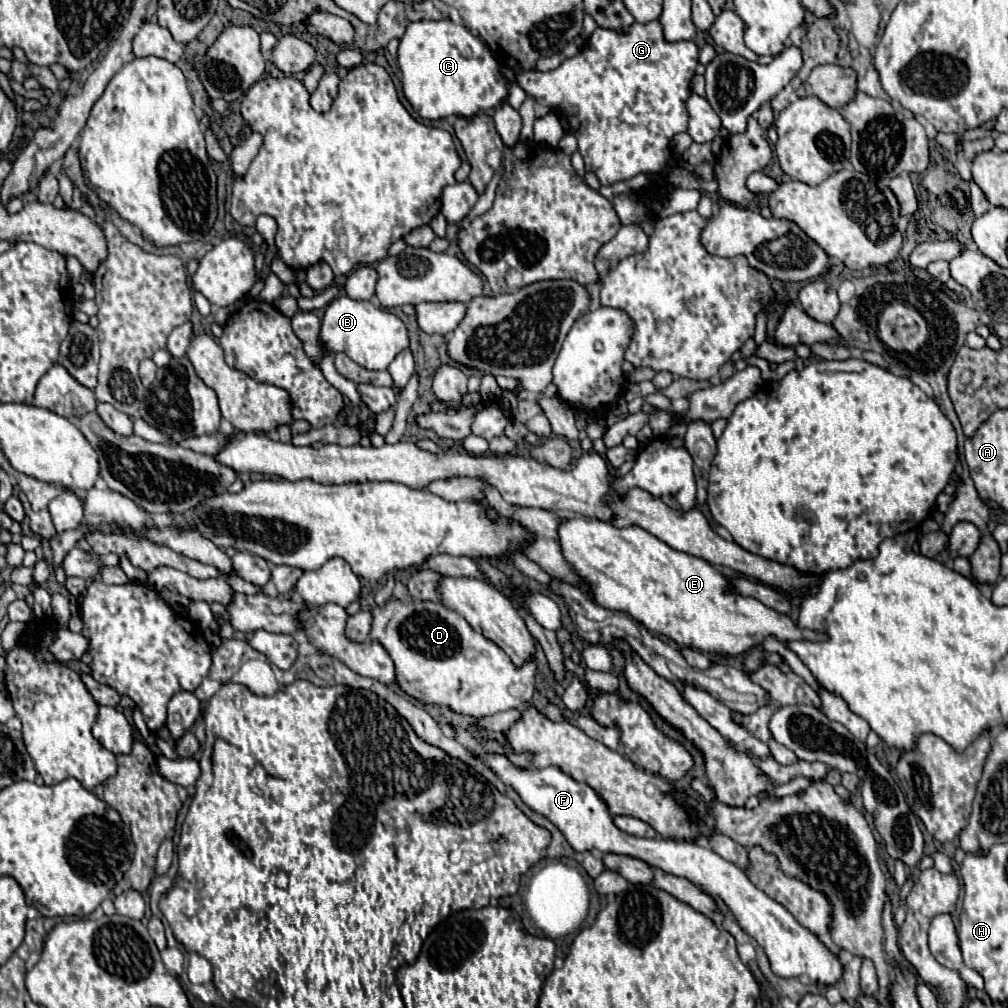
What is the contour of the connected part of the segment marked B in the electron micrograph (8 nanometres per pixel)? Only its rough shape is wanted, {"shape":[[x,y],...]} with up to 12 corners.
{"shape":[[337,297],[319,339],[357,365],[385,371],[409,349],[397,315]]}

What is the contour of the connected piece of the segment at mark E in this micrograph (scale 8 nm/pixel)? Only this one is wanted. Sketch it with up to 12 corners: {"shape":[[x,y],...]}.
{"shape":[[571,517],[565,559],[651,633],[737,657],[827,639],[641,527]]}

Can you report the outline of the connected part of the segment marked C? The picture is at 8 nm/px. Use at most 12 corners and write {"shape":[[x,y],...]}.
{"shape":[[451,19],[411,23],[403,93],[419,117],[507,97],[487,45]]}

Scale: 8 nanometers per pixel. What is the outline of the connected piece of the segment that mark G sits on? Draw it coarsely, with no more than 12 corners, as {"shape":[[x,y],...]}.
{"shape":[[597,27],[517,85],[567,121],[601,185],[665,175],[693,41]]}

